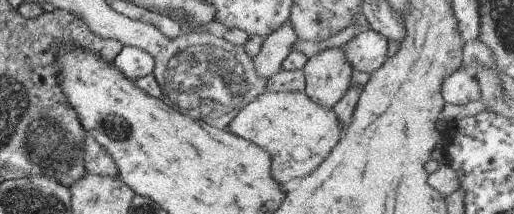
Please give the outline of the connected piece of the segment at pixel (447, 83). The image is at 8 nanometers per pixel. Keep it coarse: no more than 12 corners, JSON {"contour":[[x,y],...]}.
{"contour":[[462,70],[442,81],[443,101],[464,105],[480,98],[477,81]]}

